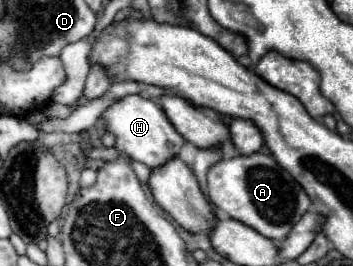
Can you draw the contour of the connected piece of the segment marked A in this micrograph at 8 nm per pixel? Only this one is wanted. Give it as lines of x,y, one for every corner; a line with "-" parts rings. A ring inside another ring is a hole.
267,153
235,155
215,163
207,173
207,195
221,213
249,225
273,241
287,239
293,225
311,207
311,199
303,187
299,187
299,183

